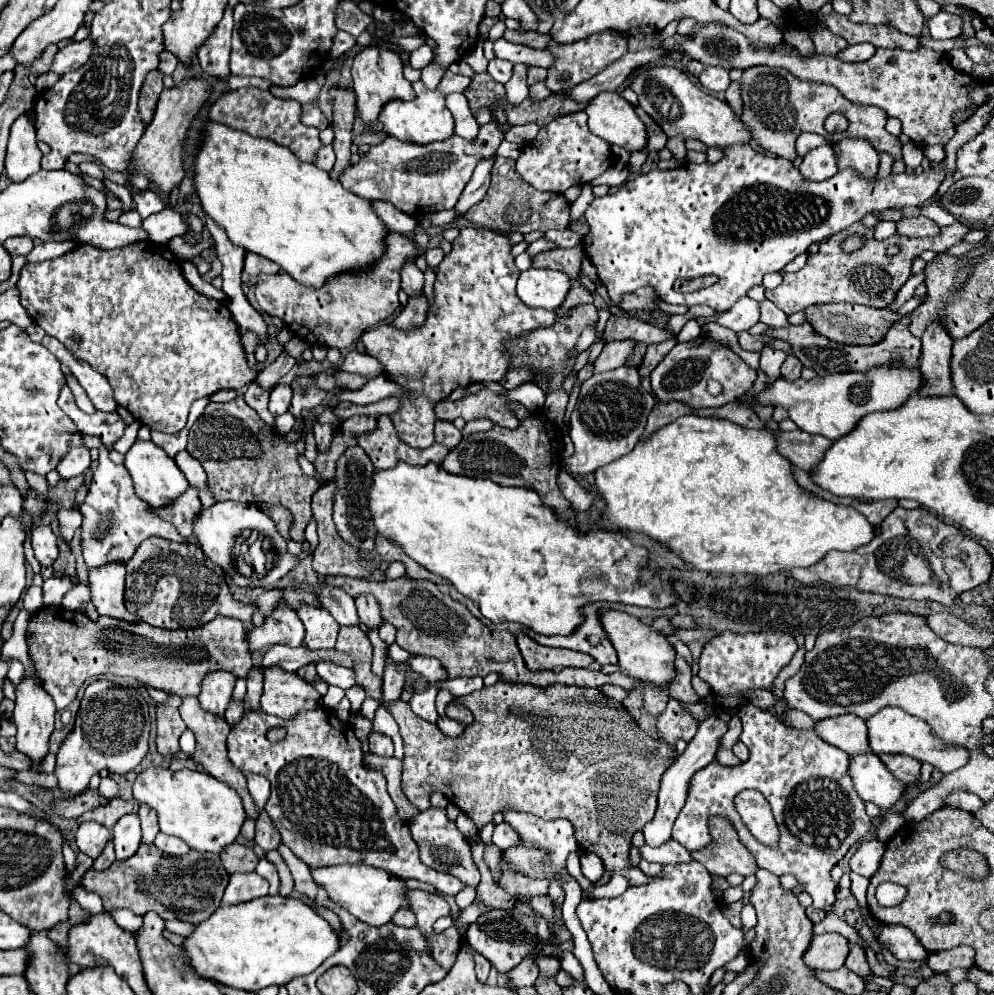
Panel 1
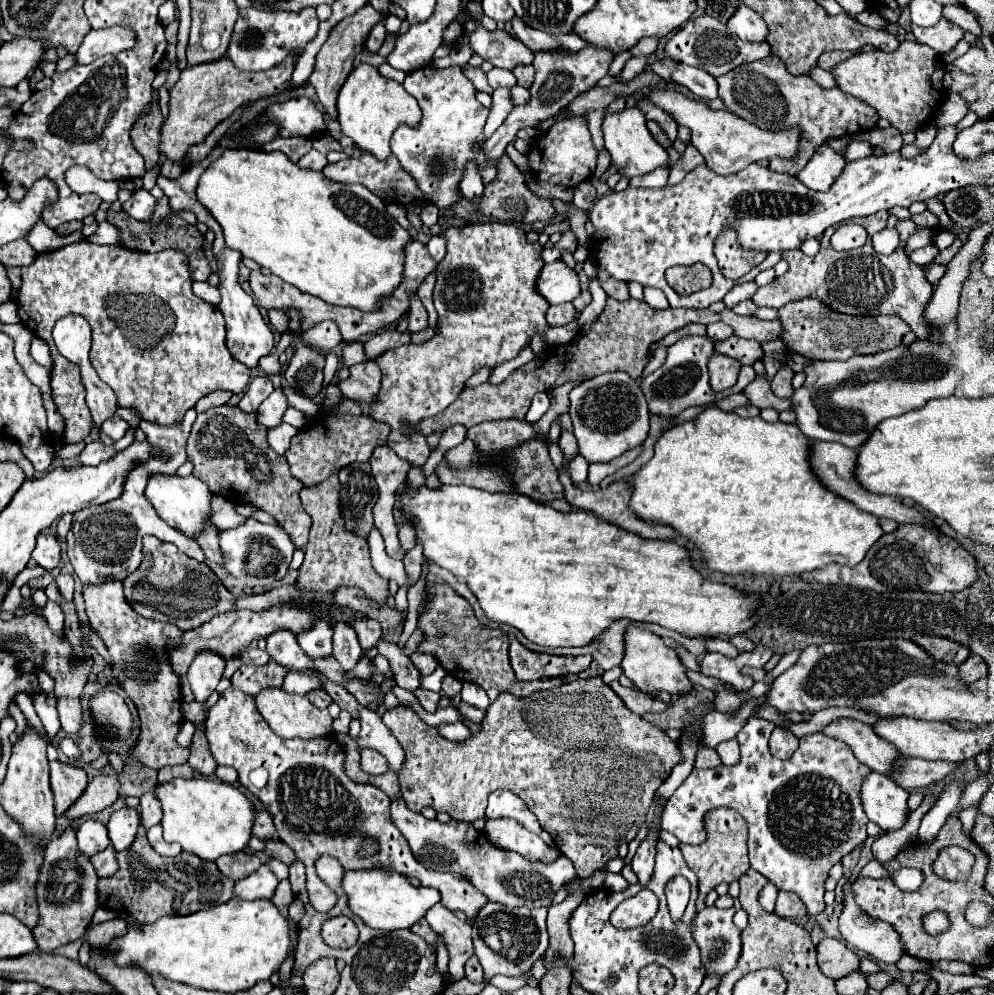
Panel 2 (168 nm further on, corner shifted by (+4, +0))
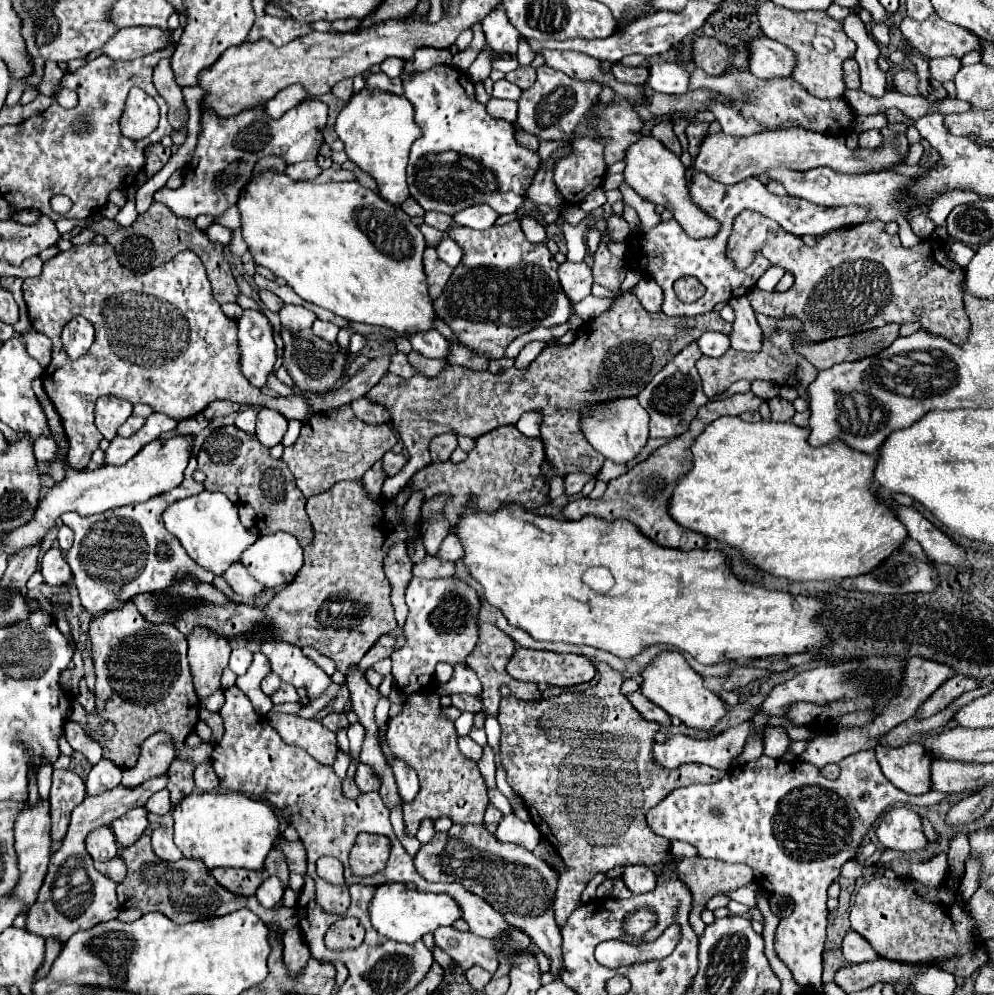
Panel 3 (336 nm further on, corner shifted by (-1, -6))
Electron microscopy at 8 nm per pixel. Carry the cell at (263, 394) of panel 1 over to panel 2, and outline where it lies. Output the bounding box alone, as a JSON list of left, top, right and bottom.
[285,414,391,486]

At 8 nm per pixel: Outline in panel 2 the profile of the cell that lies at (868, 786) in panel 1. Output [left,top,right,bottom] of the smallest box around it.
[861,772,907,832]

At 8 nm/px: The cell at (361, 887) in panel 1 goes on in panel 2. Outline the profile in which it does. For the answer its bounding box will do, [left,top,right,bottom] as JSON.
[343,870,441,930]

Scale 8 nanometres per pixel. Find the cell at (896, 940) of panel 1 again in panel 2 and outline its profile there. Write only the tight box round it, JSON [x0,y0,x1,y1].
[839,884,903,964]

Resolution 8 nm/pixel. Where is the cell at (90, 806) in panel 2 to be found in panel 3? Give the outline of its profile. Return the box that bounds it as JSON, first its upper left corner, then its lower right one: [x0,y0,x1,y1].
[122,732,176,788]

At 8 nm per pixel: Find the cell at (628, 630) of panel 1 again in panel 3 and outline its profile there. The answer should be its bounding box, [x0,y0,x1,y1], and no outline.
[640,650,726,730]

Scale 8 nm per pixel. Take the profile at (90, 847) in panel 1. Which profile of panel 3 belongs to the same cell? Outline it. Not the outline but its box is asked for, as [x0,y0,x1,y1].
[86,826,118,862]

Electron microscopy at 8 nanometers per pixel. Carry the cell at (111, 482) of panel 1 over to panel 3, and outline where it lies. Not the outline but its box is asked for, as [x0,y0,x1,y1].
[62,456,214,614]

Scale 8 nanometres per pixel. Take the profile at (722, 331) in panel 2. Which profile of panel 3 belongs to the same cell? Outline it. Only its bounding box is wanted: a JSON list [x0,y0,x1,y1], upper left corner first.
[698,332,730,358]

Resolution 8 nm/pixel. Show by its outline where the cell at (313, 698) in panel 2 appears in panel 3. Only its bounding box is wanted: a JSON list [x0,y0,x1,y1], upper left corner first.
[322,712,348,730]

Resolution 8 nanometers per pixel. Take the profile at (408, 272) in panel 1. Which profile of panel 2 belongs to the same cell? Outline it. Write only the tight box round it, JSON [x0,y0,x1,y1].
[409,296,427,332]

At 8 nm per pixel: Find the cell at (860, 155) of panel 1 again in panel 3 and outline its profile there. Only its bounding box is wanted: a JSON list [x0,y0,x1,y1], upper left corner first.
[860,130,882,148]

